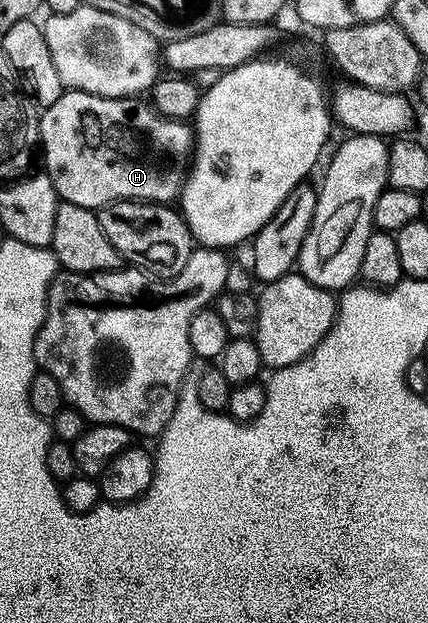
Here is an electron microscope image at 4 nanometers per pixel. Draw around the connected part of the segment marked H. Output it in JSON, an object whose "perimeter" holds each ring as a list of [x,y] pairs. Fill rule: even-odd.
{"perimeter":[[[80,90],[65,92],[57,104],[42,111],[39,137],[41,158],[47,161],[45,173],[53,180],[60,199],[96,212],[114,202],[178,203],[196,153],[195,130],[186,121],[159,114],[150,101],[138,97],[102,98]]]}

